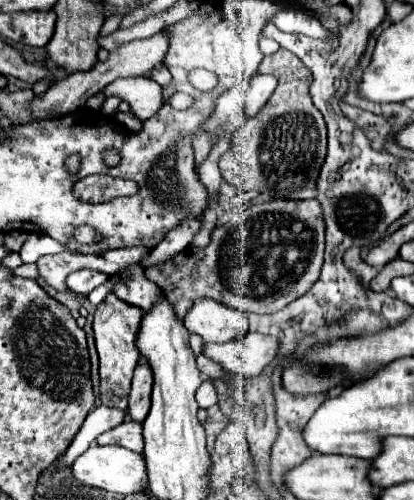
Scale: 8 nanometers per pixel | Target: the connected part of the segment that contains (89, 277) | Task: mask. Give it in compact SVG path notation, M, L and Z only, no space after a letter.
M82 269L82 271L72 273L72 275L66 279L66 287L68 287L70 291L74 291L74 293L88 295L92 289L96 289L98 285L102 285L106 279L108 279L106 273Z

